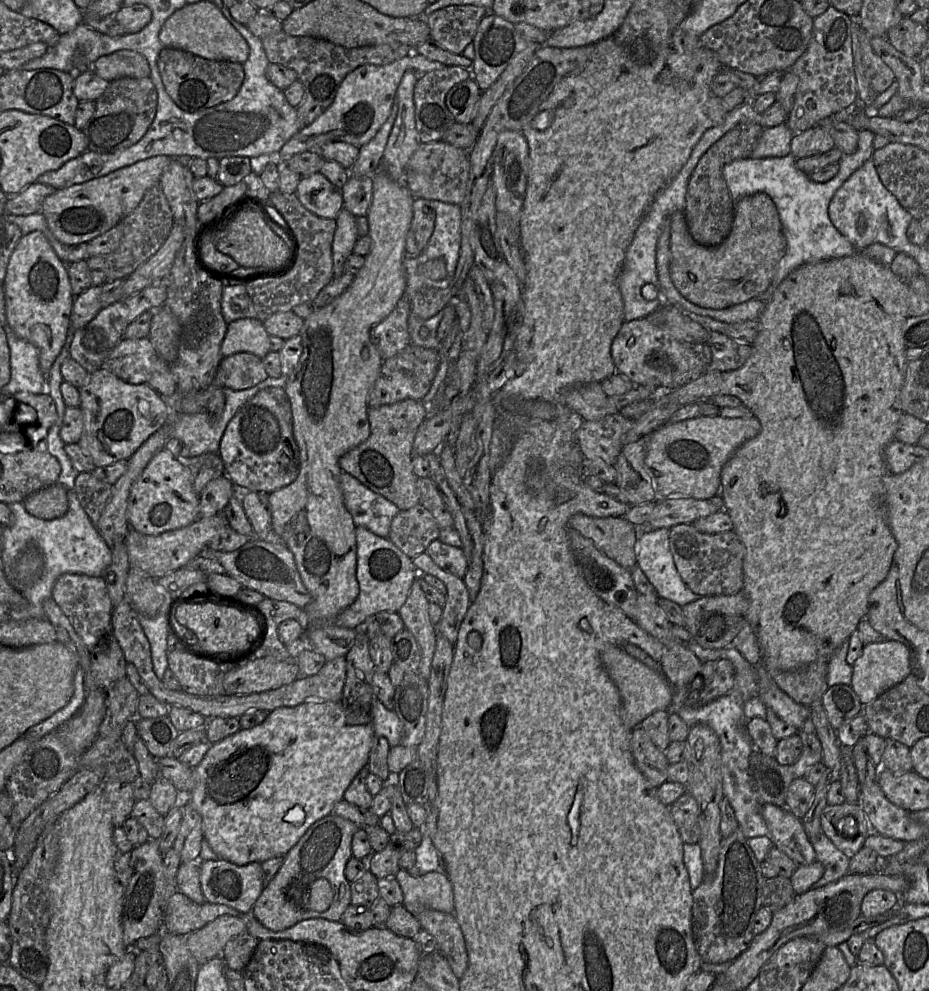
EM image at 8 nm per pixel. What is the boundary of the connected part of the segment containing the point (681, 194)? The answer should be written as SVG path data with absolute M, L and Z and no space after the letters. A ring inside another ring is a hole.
M746 102L729 112L722 124L705 132L699 143L691 152L688 161L682 167L678 175L656 196L649 208L649 211L638 226L629 247L627 248L623 268L619 276L619 287L624 302L625 322L646 318L647 315L653 313L663 306L662 299L660 297L656 266L658 241L667 222L670 221L673 214L678 211L684 211L689 179L701 157L713 144L719 141L726 133L738 125L748 122L761 124L761 119L762 115L754 109L752 102ZM647 285L654 286L655 297L653 300L647 300L642 294L643 288Z

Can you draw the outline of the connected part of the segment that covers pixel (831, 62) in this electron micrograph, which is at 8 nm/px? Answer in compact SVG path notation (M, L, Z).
M831 5L813 19L812 37L806 51L787 70L799 78L794 105L785 122L794 134L813 128L822 119L833 116L858 101L852 53L853 22L852 17Z

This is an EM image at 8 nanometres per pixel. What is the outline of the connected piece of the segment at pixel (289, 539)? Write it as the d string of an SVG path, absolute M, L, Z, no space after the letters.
M379 170L374 175L373 199L366 216L368 236L372 240L371 251L365 256L363 267L346 291L305 319L300 331L303 352L285 386L291 403L293 436L300 455L299 474L291 484L268 494L268 501L273 530L294 554L301 580L312 597L311 602L303 608L309 647L322 654L327 662L340 656L346 657L359 630L339 626L334 622L359 595L356 525L344 504L339 459L370 435L368 399L384 361L372 340L372 331L405 295L406 273L403 261L406 256L406 236L413 218L414 200L415 197L403 181L392 179L384 170Z

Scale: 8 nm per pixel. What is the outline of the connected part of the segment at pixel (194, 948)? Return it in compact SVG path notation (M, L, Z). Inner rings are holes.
M221 915L202 928L185 936L186 945L200 965L215 957L221 957L228 940L246 932L243 919Z

